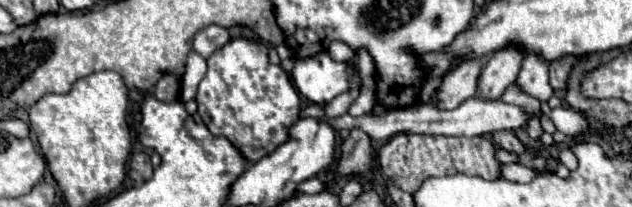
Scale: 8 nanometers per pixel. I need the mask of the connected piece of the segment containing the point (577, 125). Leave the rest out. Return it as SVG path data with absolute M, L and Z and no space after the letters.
M560 106L560 108L550 110L550 120L566 136L580 136L582 132L590 130L590 122L586 120L586 116L572 108Z

